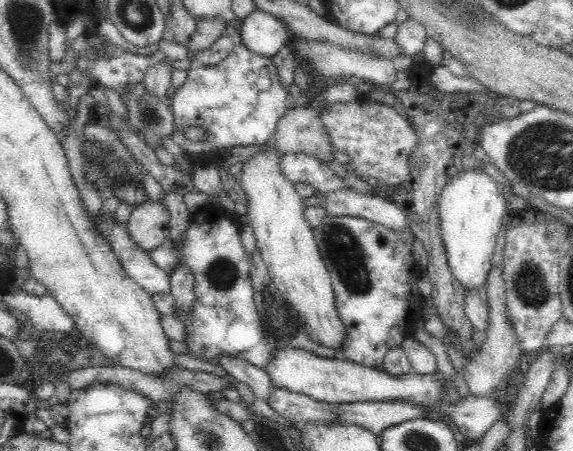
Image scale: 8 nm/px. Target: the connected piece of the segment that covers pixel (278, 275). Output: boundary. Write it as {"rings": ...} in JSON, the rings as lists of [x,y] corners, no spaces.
{"rings":[[[269,147],[259,149],[242,163],[240,175],[236,178],[236,185],[247,196],[242,222],[250,224],[254,230],[255,248],[266,264],[273,287],[279,289],[292,309],[296,309],[310,340],[338,349],[343,347],[347,336],[334,308],[330,274],[316,246],[313,229],[306,223],[303,200],[298,196],[295,185],[288,182],[281,172],[280,162],[281,155]]]}

